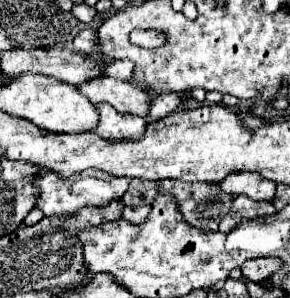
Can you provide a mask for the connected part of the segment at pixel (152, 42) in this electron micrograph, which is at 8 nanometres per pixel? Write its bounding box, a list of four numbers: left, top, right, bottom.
[130,28,164,48]

